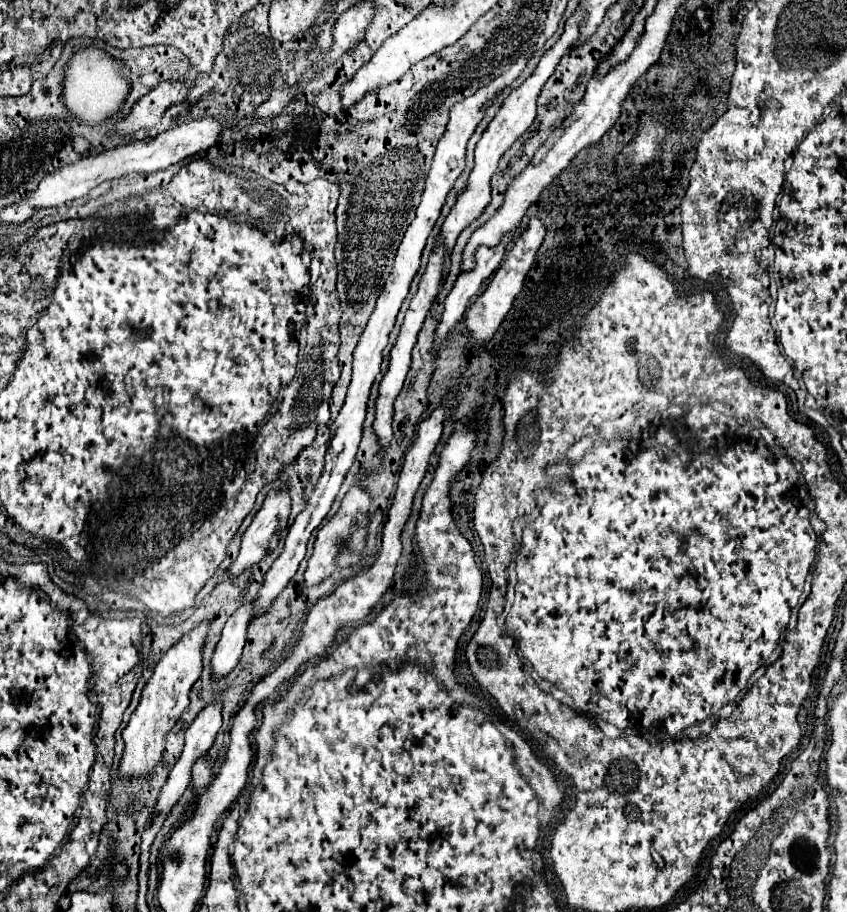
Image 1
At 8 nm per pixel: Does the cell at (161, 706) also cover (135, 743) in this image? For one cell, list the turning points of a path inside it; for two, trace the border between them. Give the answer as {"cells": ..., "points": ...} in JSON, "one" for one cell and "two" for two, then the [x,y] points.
{"cells":"one","points":[[151,715]]}

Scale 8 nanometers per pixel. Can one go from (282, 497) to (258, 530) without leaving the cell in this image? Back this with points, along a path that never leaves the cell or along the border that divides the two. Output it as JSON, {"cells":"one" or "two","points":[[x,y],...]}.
{"cells":"one","points":[[269,514]]}

